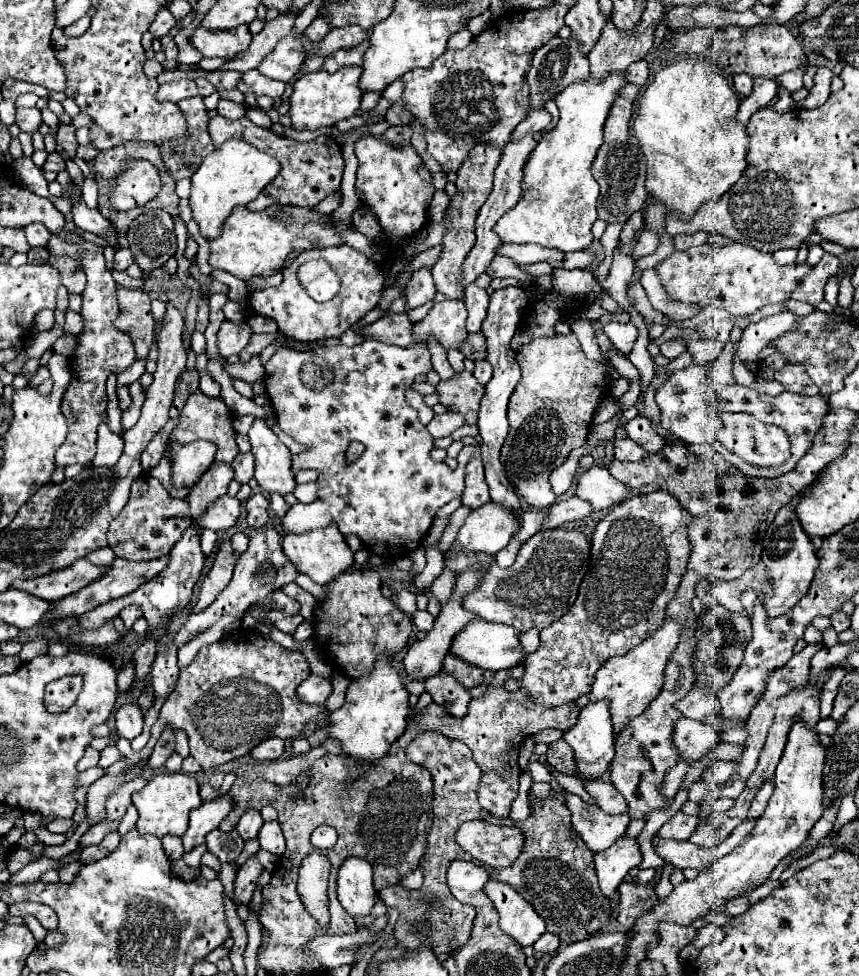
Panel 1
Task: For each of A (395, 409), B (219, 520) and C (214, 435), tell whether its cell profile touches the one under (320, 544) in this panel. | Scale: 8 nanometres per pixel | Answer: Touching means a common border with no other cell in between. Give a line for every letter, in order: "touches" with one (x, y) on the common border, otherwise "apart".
A: touches (318, 528)
B: apart
C: apart

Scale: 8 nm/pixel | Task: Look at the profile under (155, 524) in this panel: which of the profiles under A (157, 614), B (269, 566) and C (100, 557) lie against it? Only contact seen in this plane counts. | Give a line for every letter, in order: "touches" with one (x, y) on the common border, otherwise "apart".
A: touches (179, 539)
B: apart
C: touches (112, 551)

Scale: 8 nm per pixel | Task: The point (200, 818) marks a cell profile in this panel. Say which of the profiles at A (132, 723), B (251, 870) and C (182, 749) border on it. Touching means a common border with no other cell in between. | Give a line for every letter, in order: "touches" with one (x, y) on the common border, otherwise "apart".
A: apart
B: apart
C: apart

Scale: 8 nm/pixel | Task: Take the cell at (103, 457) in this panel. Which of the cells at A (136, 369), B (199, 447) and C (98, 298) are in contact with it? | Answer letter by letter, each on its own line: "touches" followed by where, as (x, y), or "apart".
A: apart
B: apart
C: touches (96, 439)

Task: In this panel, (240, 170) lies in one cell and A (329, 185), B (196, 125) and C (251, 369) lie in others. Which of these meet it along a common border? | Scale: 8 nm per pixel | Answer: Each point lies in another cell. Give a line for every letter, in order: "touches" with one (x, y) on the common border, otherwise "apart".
A: touches (260, 151)
B: touches (200, 163)
C: apart

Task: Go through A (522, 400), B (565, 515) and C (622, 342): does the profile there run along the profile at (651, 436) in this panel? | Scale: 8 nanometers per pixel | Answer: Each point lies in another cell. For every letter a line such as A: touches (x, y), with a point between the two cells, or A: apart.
A: apart
B: apart
C: apart

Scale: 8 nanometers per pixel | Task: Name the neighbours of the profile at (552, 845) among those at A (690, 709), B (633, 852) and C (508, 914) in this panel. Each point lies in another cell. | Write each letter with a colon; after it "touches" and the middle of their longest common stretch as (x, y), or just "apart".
A: apart
B: touches (597, 878)
C: touches (524, 897)

